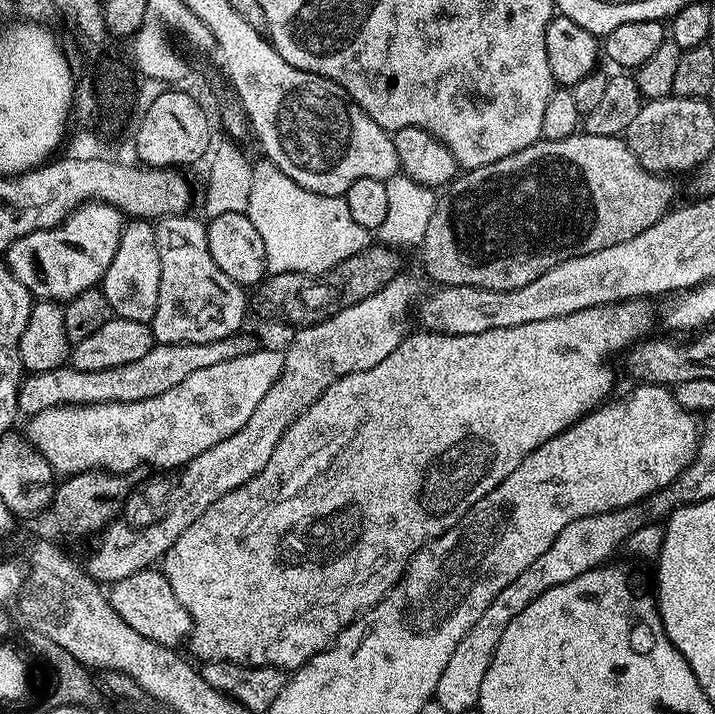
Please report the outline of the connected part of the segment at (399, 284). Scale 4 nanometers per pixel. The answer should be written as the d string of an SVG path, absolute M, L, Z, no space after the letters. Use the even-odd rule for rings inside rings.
M397 274L389 284L382 286L382 290L370 294L370 298L354 302L354 306L346 306L322 322L297 327L288 348L283 349L282 374L274 386L266 390L246 426L242 426L242 430L234 430L230 438L222 438L218 446L202 450L198 458L190 458L190 462L181 468L156 474L145 488L133 487L123 506L130 510L130 522L148 524L158 514L166 520L176 506L182 520L194 522L194 518L206 514L208 507L218 502L218 498L230 494L230 490L238 490L238 486L257 476L266 462L270 462L270 454L274 454L282 434L329 386L346 374L378 366L386 354L399 346L406 335L404 311L412 303L413 307L421 295L419 282L412 276L404 275Z

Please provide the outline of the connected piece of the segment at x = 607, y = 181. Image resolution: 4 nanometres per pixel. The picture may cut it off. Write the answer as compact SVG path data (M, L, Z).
M581 131L570 138L561 140L545 140L543 138L535 144L526 146L526 150L518 150L518 154L510 154L498 162L490 162L486 166L465 171L457 175L451 184L443 189L442 195L437 199L434 214L430 214L430 226L426 226L423 244L419 245L418 253L424 259L424 272L433 280L433 285L470 286L471 288L485 288L486 290L518 290L522 286L534 282L534 278L542 278L550 266L558 266L566 258L574 258L582 254L590 254L594 250L606 250L606 246L614 246L618 242L626 242L626 238L634 238L642 234L642 230L650 230L654 222L667 214L673 207L672 199L676 196L676 188L671 184L669 177L646 170L642 162L628 149L627 139L620 136L595 136L589 132Z

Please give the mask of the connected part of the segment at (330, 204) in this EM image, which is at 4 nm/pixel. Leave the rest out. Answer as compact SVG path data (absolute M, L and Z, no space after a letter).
M271 162L256 164L252 169L246 214L266 246L268 272L328 272L338 262L369 247L369 229L358 226L343 196L314 194L298 182L286 178Z

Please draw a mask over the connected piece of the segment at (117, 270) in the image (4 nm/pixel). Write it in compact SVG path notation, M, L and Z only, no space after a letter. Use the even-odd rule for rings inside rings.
M129 219L102 281L106 302L116 316L148 324L158 306L158 278L162 278L162 266L158 266L156 225L150 220Z

